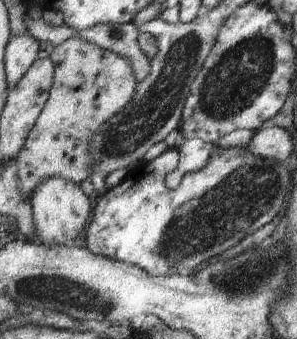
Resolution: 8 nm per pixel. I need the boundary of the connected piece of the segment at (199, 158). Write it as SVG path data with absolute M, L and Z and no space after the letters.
M188 139L182 145L178 145L178 166L164 178L168 189L175 190L186 173L200 170L206 166L210 155L218 149L214 144L200 139Z

